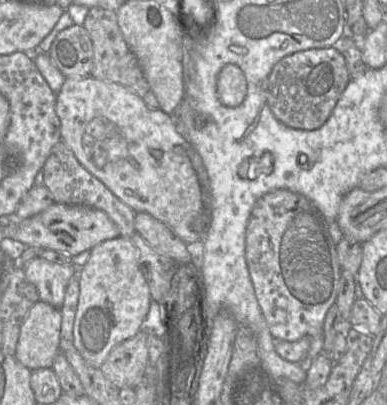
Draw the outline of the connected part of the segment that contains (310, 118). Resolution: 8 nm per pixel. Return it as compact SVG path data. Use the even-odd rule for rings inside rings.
M336 47L309 49L285 56L268 77L267 103L274 117L285 126L314 130L331 115L351 80L346 60Z

